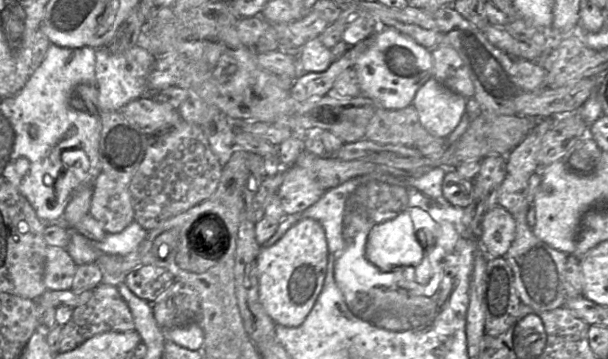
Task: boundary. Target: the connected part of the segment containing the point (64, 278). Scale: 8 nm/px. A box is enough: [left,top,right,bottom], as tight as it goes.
[44,246,77,290]

